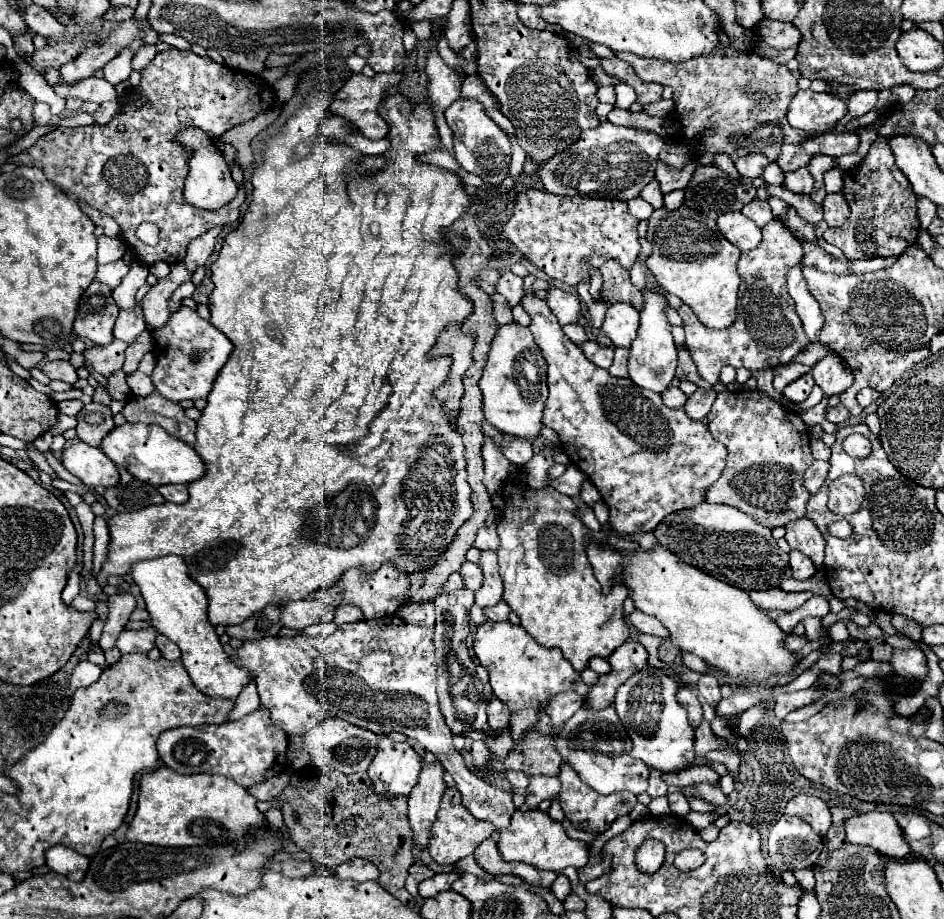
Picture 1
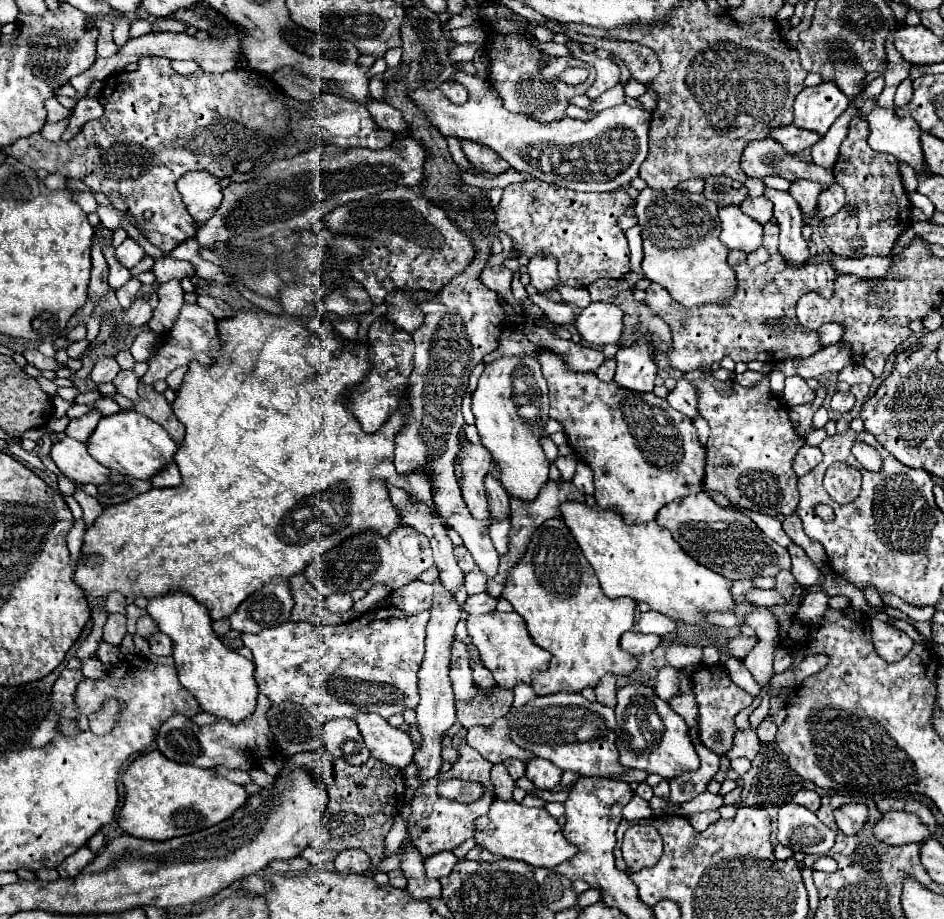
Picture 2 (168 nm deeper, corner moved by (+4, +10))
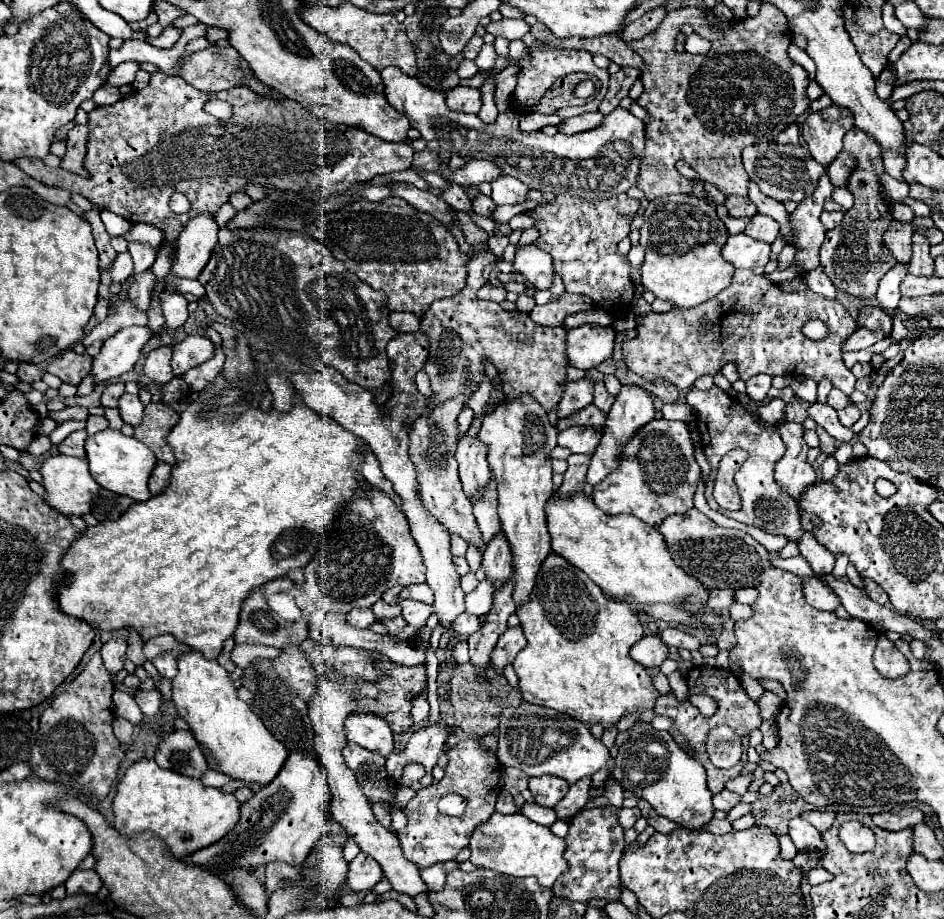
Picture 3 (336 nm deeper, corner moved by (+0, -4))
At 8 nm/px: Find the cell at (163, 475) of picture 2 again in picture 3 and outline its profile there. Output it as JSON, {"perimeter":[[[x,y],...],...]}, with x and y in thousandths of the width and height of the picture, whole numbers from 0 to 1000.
{"perimeter":[[[165,503],[167,507],[163,509],[159,522],[157,522],[157,531],[161,535],[161,540],[167,540],[169,535],[174,535],[180,529],[182,522],[182,509],[176,503]]]}

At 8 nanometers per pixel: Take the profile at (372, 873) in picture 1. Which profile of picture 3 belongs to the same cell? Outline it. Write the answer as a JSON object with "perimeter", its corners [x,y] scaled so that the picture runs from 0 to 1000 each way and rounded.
{"perimeter":[[[381,927],[371,940],[369,940],[369,953],[367,953],[367,962],[381,971],[381,968],[394,968],[396,962],[405,955],[405,947],[403,940],[388,931],[386,927]]]}

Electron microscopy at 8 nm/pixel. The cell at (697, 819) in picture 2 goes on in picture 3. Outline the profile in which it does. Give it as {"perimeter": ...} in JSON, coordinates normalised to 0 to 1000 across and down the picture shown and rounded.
{"perimeter":[[[754,892],[750,894],[750,899],[746,899],[746,905],[754,905],[754,908],[771,908],[775,903],[771,892]]]}

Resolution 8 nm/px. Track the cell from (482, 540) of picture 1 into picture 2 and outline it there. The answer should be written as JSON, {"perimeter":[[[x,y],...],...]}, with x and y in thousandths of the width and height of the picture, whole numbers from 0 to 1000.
{"perimeter":[[[492,481],[485,494],[485,503],[489,509],[489,520],[487,520],[489,542],[494,544],[500,561],[506,566],[513,566],[517,564],[513,520],[521,511],[521,501],[517,492],[513,492],[513,485]]]}

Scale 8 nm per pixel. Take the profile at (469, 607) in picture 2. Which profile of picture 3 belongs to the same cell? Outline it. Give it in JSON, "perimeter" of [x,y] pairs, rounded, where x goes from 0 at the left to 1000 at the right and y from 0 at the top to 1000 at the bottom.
{"perimeter":[[[487,668],[481,675],[481,686],[485,690],[500,692],[500,690],[504,690],[504,686],[508,686],[508,672],[506,670],[498,670],[498,668]]]}

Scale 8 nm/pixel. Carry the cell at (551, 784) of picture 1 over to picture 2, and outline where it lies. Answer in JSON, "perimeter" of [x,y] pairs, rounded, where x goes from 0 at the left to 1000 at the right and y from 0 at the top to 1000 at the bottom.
{"perimeter":[[[564,825],[557,831],[557,847],[564,849],[570,860],[583,860],[593,853],[595,838],[576,825]]]}

